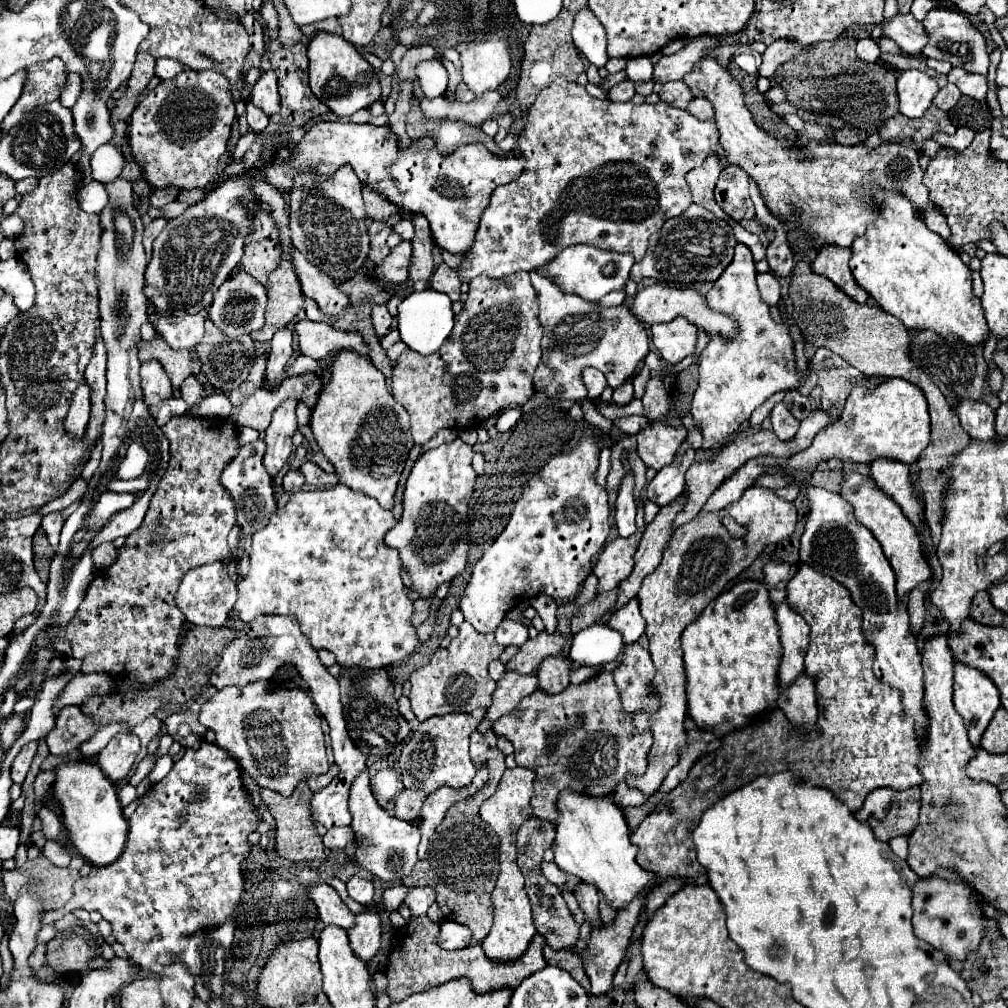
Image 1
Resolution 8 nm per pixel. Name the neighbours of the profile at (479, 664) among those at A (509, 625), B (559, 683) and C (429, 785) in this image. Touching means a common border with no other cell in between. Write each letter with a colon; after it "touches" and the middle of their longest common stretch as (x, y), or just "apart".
A: touches (496, 640)
B: apart
C: touches (453, 712)

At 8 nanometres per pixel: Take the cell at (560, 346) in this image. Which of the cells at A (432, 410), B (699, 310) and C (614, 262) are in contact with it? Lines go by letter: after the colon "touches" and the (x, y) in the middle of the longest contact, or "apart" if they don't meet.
A: touches (542, 330)
B: touches (636, 317)
C: touches (564, 290)

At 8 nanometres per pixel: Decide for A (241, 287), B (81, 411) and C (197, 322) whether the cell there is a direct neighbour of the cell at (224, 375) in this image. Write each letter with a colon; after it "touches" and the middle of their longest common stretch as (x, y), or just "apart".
A: touches (223, 332)
B: apart
C: touches (203, 334)

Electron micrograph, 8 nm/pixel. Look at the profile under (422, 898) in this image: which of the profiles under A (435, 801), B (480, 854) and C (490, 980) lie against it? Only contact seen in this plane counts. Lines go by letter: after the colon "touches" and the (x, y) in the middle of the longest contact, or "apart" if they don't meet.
A: apart
B: touches (426, 886)
C: touches (417, 917)

